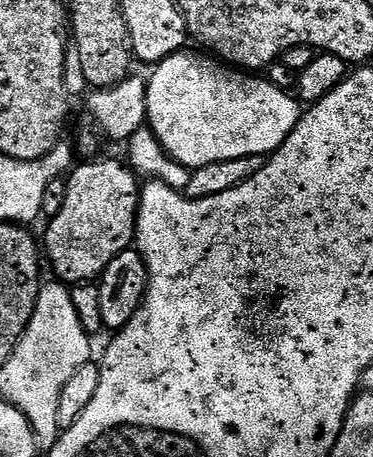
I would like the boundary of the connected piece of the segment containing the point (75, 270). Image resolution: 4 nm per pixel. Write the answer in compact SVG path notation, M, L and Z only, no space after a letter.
M91 160L79 169L76 167L66 177L65 206L61 206L57 215L50 217L45 256L46 259L47 256L51 259L51 264L59 275L56 277L68 285L94 281L103 275L117 254L132 247L135 219L139 216L141 184L140 181L135 181L136 173L123 160L122 162Z

